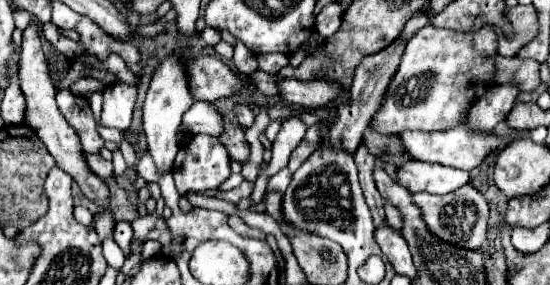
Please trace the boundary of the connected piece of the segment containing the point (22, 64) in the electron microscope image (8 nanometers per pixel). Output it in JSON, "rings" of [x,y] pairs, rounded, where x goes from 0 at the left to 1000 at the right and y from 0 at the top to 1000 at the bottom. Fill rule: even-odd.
{"rings":[[[60,56],[60,77],[56,91],[42,112],[42,175],[38,175],[38,211],[35,211],[35,288],[38,288],[38,316],[42,316],[42,337],[45,337],[45,358],[49,358],[49,386],[45,386],[45,428],[64,449],[64,463],[71,470],[71,484],[78,484],[89,540],[100,554],[104,582],[122,604],[136,639],[140,653],[147,660],[147,674],[165,702],[173,709],[180,730],[187,730],[187,751],[176,751],[173,758],[173,779],[169,779],[169,800],[180,828],[180,849],[187,849],[191,835],[205,835],[205,807],[209,807],[209,765],[198,737],[198,653],[173,611],[165,611],[165,589],[158,582],[155,568],[155,547],[151,547],[151,519],[147,519],[147,491],[140,477],[140,463],[122,435],[122,421],[115,414],[115,400],[107,393],[104,365],[100,365],[100,302],[89,274],[89,246],[85,246],[85,211],[82,211],[82,189],[78,189],[78,168],[75,168],[75,133],[71,133],[71,98],[67,98],[67,63]]]}

